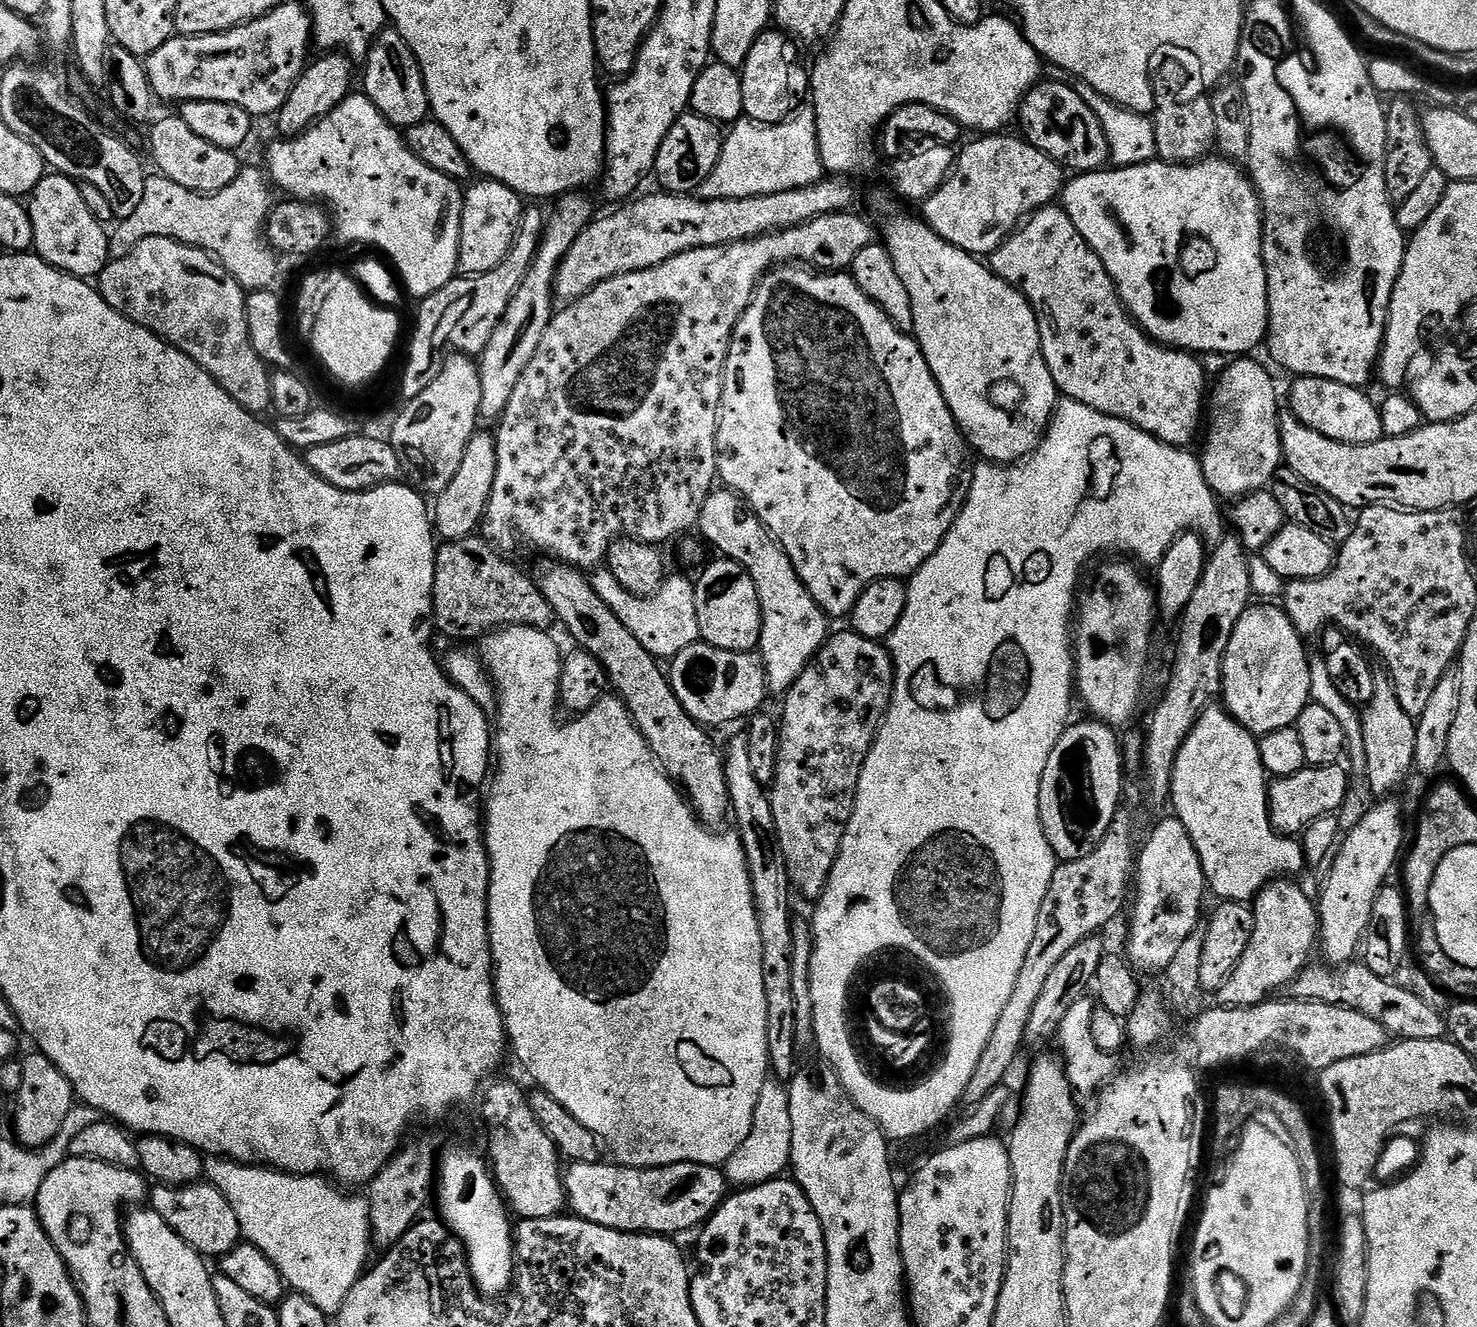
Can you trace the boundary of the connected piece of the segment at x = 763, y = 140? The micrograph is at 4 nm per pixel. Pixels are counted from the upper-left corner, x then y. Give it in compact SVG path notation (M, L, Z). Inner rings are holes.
M797 115L780 124L759 124L747 118L737 120L725 135L718 166L714 166L710 178L698 190L699 195L705 200L750 198L818 183L825 175L824 164L820 160L815 115L807 115Z

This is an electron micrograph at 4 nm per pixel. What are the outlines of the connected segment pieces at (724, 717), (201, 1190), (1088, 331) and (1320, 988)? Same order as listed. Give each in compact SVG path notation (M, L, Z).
M697 642L673 656L670 665L672 689L678 702L701 726L732 724L736 716L751 717L764 708L764 699L770 696L764 661L756 650L735 652Z
M197 1182L187 1184L184 1188L153 1187L150 1192L150 1207L163 1218L166 1226L170 1226L170 1230L178 1233L195 1252L205 1258L222 1257L241 1243L238 1217L230 1207L230 1202L226 1202L222 1190L213 1184Z
M1049 206L1033 212L1027 223L1017 227L998 251L992 253L990 267L1006 283L1018 288L1030 302L1038 322L1046 366L1057 389L1067 399L1077 400L1102 414L1130 422L1135 428L1157 436L1171 448L1187 449L1192 446L1188 444L1195 442L1196 431L1199 428L1201 431L1206 416L1206 393L1209 391L1208 376L1200 365L1201 357L1160 344L1128 315L1106 266L1102 266L1098 254L1094 254L1082 234L1078 234L1063 207Z
M1362 962L1343 966L1329 966L1327 963L1309 963L1296 975L1290 985L1290 992L1298 1000L1317 1000L1327 1004L1341 1004L1358 1010L1388 1031L1396 1040L1442 1040L1448 1030L1448 1021L1443 1011L1439 1012L1428 1000L1423 1000L1416 992L1392 984L1389 977L1374 974Z

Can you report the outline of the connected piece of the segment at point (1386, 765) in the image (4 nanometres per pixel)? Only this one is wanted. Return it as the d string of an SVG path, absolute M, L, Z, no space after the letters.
M1387 671L1376 672L1374 698L1370 698L1370 702L1363 705L1360 721L1364 742L1362 767L1368 775L1368 788L1376 798L1391 797L1407 782L1408 775L1413 775L1414 772L1416 720L1410 714L1406 714L1406 710L1402 710L1402 702L1398 702L1396 687L1392 685Z

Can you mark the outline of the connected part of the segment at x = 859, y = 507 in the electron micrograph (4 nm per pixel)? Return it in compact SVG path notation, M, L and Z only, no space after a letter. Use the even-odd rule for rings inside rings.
M777 266L760 281L759 286L756 287L756 293L752 296L750 306L744 311L738 326L734 330L732 341L728 347L728 357L724 363L724 393L720 403L718 446L720 450L718 476L722 484L724 480L723 487L744 497L747 505L754 511L754 515L767 526L768 533L780 543L782 550L790 558L790 562L794 566L798 578L806 586L810 598L814 598L814 602L818 602L820 609L829 618L836 618L836 616L847 617L851 613L852 607L858 602L858 598L862 598L862 590L866 590L866 586L870 586L874 581L908 578L911 577L913 572L918 571L936 553L938 546L942 546L946 534L952 528L952 523L958 518L960 511L964 509L964 504L968 500L968 492L972 489L972 474L974 471L974 463L972 464L972 456L974 457L973 449L968 443L968 437L961 432L960 425L957 424L954 414L950 410L950 406L946 402L946 398L942 394L942 390L938 386L938 382L922 354L920 343L909 333L898 330L898 326L894 326L892 319L860 289L858 282L854 282L851 275L844 272L813 270L808 266Z

